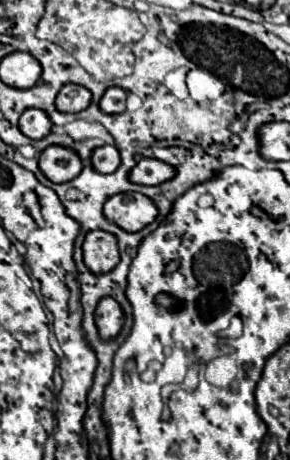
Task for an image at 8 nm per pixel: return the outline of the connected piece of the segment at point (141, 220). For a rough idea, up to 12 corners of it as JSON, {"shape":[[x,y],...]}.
{"shape":[[139,192],[115,194],[105,216],[127,232],[157,218],[155,202]]}

